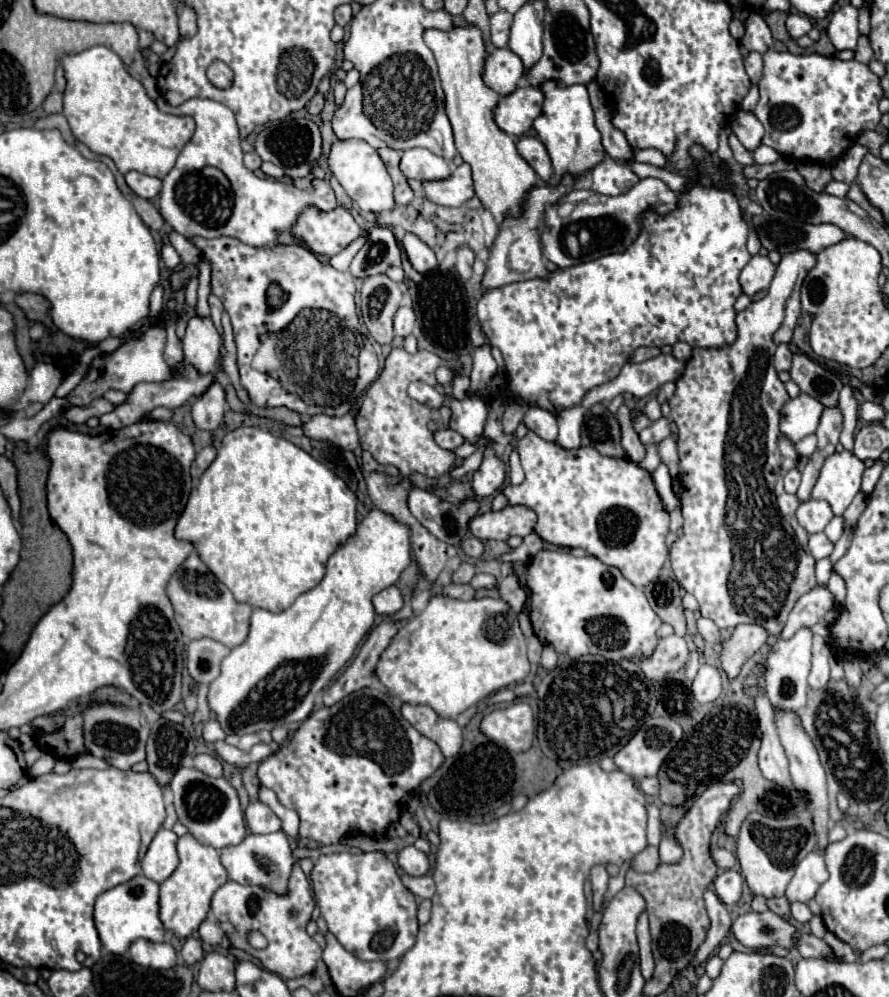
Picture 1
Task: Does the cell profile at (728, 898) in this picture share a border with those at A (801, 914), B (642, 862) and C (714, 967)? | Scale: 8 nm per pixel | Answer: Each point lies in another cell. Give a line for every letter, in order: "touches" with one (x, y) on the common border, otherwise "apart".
A: apart
B: apart
C: apart

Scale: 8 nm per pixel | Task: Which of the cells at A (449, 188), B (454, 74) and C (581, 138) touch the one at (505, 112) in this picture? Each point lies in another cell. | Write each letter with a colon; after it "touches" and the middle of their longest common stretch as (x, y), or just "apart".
A: apart
B: touches (497, 124)
C: touches (541, 106)

